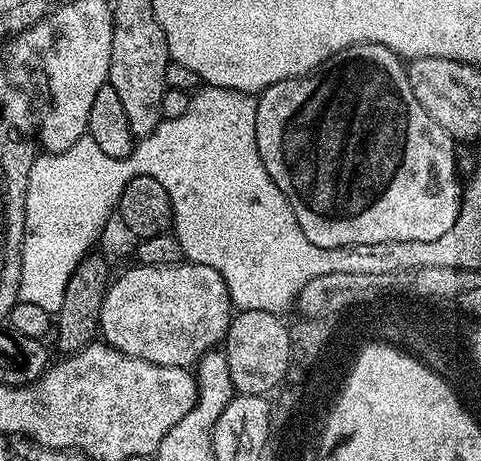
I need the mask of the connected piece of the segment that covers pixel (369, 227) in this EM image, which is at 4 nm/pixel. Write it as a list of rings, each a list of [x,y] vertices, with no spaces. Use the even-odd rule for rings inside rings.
[[[378,43],[351,45],[343,49],[342,52],[334,54],[329,61],[322,62],[312,73],[307,73],[306,75],[295,77],[294,79],[286,79],[282,83],[274,83],[268,89],[264,90],[263,93],[256,97],[256,142],[258,143],[258,155],[266,167],[266,171],[270,175],[270,179],[274,183],[278,183],[278,191],[282,191],[282,195],[286,195],[286,199],[290,203],[290,207],[298,219],[298,227],[302,227],[306,239],[310,239],[310,243],[318,243],[318,247],[330,247],[333,249],[339,245],[361,245],[362,243],[429,241],[430,239],[439,239],[442,235],[446,235],[446,231],[450,231],[450,227],[454,227],[454,219],[458,219],[460,199],[462,196],[462,181],[456,178],[456,173],[458,174],[457,146],[454,144],[449,133],[442,127],[438,127],[438,123],[434,123],[434,119],[430,119],[430,115],[426,115],[426,107],[422,107],[422,103],[418,103],[418,99],[414,99],[414,91],[410,91],[410,79],[408,78],[405,62],[394,51],[390,51],[386,48],[385,45],[379,45]]]

